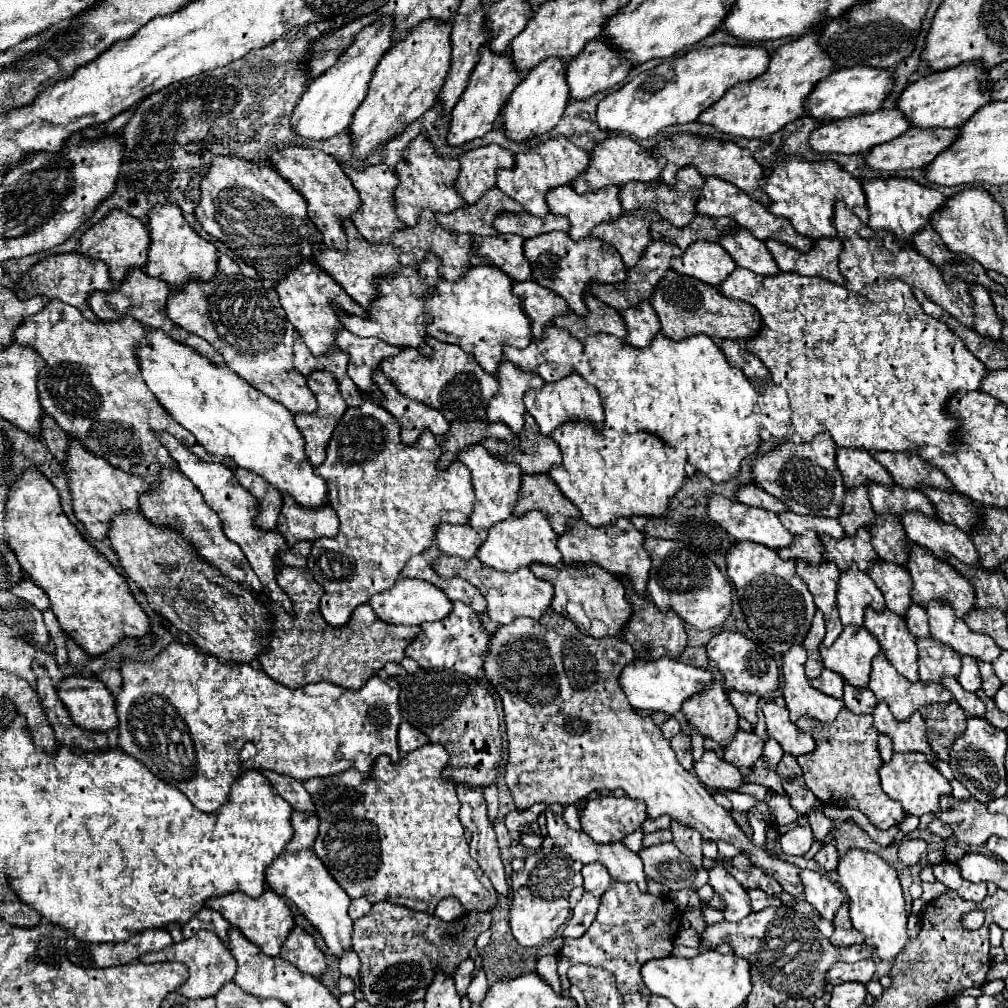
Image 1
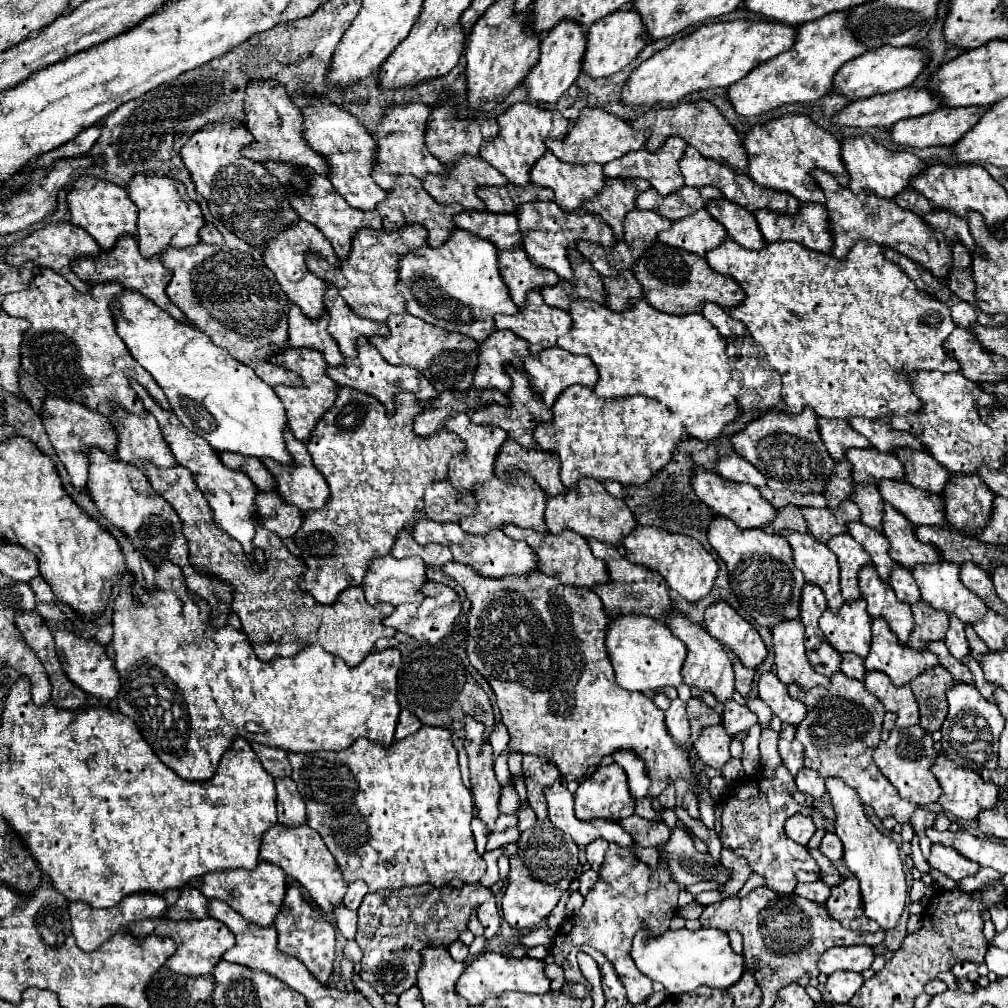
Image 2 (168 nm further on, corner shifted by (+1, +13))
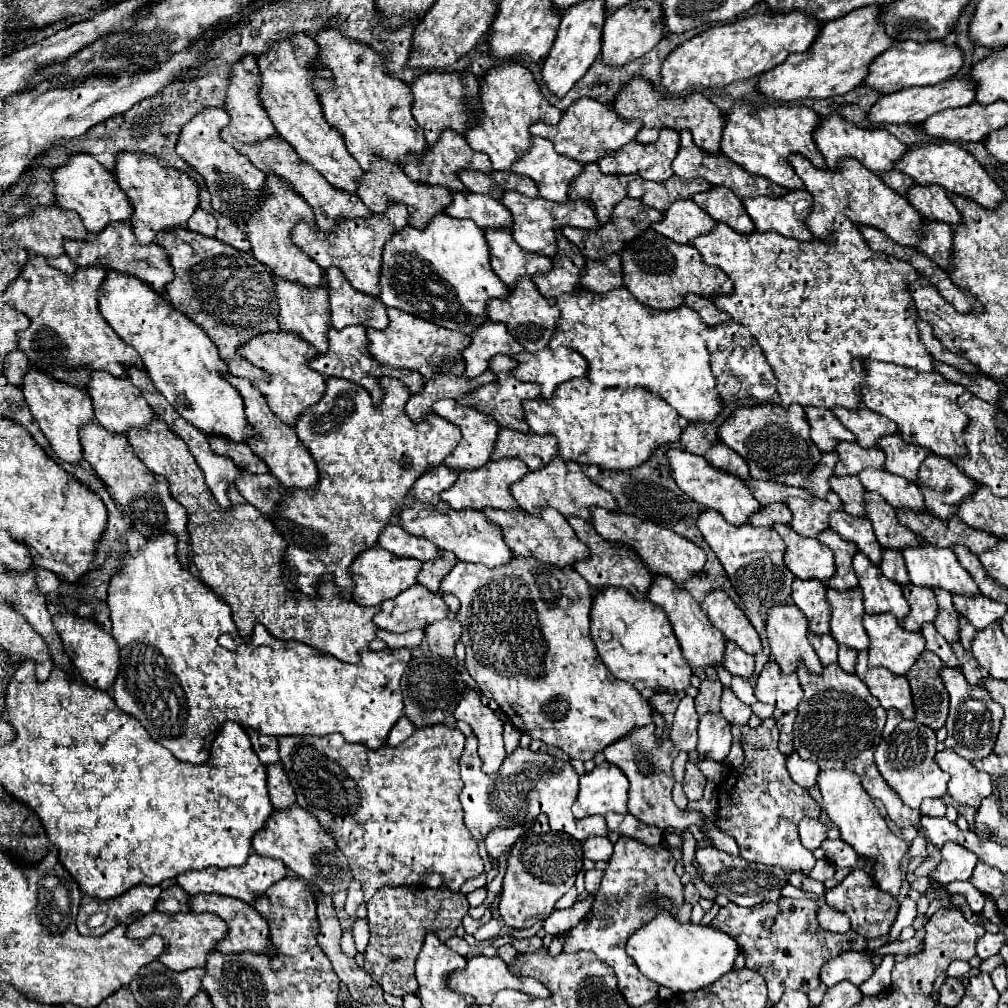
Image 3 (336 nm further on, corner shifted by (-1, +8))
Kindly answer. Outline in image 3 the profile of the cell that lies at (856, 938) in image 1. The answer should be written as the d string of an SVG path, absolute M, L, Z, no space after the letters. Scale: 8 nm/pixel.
M855 868L835 888L825 892L825 902L829 906L833 906L835 910L845 912L851 918L851 928L865 938L887 936L895 922L897 910L899 910L899 902L895 898L891 898L891 894L885 894L883 890L879 890L877 884L873 882L873 878L861 868Z

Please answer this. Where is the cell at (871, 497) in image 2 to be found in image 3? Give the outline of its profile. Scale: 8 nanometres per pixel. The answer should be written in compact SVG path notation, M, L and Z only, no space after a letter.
M831 476L829 486L841 498L843 510L847 514L851 514L851 516L865 514L865 502L863 502L865 488L861 486L857 476Z

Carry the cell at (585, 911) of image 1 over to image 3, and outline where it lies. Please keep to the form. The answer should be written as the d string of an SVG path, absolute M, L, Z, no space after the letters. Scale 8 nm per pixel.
M593 868L593 870L587 870L585 872L585 888L587 888L587 892L597 892L599 890L599 884L601 884L601 878L603 878L603 870L597 870L597 868Z

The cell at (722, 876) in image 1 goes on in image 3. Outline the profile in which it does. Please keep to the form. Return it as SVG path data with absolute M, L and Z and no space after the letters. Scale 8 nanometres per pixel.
M669 692L653 694L649 698L649 704L653 706L653 710L665 718L665 730L663 730L663 736L659 740L655 736L655 724L649 724L649 726L633 728L633 732L629 732L627 736L623 736L617 742L605 746L603 754L605 754L607 762L611 762L617 768L621 768L625 772L625 776L629 778L629 782L631 782L631 788L629 788L629 812L637 820L641 820L647 826L655 826L659 830L673 828L673 830L679 830L681 832L689 824L701 826L701 822L703 822L705 816L701 812L679 810L675 806L673 798L671 798L671 790L675 786L671 764L673 764L673 760L677 758L679 752L677 752L675 744L669 738L669 728L671 728L671 722L673 722L673 716L675 716L675 710L677 710L679 700L681 700L679 696L669 694Z

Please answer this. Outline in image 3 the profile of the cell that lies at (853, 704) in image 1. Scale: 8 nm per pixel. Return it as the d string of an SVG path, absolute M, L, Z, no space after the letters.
M839 646L839 664L841 668L845 668L845 672L855 672L855 662L857 662L857 650L847 648L847 646Z

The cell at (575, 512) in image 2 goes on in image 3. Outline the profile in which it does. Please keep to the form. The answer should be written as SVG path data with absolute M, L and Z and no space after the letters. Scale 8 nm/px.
M555 456L553 462L545 464L543 468L535 470L535 472L527 472L525 478L521 478L519 482L515 482L511 486L511 494L517 500L517 504L523 510L527 510L529 514L539 514L541 508L553 506L565 518L577 516L577 518L589 520L591 518L589 506L601 506L607 510L617 508L617 504L613 502L613 496L583 474L583 466L579 466L577 462L565 462L561 456Z

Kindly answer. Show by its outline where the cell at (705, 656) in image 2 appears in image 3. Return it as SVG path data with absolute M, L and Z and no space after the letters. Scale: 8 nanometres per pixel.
M655 574L655 580L647 592L647 598L655 604L659 604L669 620L671 620L671 626L675 630L675 636L683 648L683 656L687 658L687 662L691 664L693 670L697 668L707 668L707 666L713 666L713 664L721 664L723 660L723 652L725 652L725 636L711 626L709 618L707 618L707 612L703 610L701 604L695 602L695 598L681 586L677 586L671 578L667 576L657 576Z

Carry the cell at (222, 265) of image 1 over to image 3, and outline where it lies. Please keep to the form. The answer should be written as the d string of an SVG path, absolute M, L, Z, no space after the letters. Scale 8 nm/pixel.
M197 208L193 212L193 216L187 220L187 228L193 230L193 232L199 232L203 236L213 236L215 230L217 230L217 220L211 212L207 212L203 208Z

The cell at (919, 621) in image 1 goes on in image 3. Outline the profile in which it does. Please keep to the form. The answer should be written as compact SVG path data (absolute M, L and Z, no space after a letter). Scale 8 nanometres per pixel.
M883 548L883 558L881 558L881 564L879 564L881 572L889 578L889 580L895 580L897 584L909 584L909 574L905 570L905 560L901 556L899 550L889 550L889 548Z

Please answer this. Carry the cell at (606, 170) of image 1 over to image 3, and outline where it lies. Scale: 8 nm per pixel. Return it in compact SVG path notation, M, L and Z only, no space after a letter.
M587 96L575 100L561 114L559 124L551 126L551 124L545 124L545 122L537 122L537 124L533 124L529 128L531 134L539 134L541 138L551 140L559 154L565 154L565 156L569 156L569 158L573 158L573 160L577 160L581 164L597 162L599 156L619 150L627 142L635 140L639 130L641 130L641 122L639 120L621 120L613 112L613 108L609 104L601 104L601 102L597 102L593 98L587 98Z

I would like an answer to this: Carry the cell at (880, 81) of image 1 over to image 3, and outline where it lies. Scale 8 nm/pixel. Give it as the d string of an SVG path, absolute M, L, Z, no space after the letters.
M905 40L897 42L895 46L891 46L881 56L875 58L875 62L869 66L869 76L865 78L865 84L877 86L881 94L891 94L909 86L939 84L955 76L961 70L961 66L963 66L963 52L955 44L947 46L941 40L929 40L929 42Z

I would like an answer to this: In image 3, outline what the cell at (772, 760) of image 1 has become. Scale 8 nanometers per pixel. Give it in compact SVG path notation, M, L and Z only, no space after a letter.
M733 678L731 688L733 688L733 692L737 694L737 698L739 698L741 702L745 702L745 704L749 704L749 706L757 702L757 698L755 698L755 694L753 694L753 686L751 686L749 680L745 680L745 678Z

